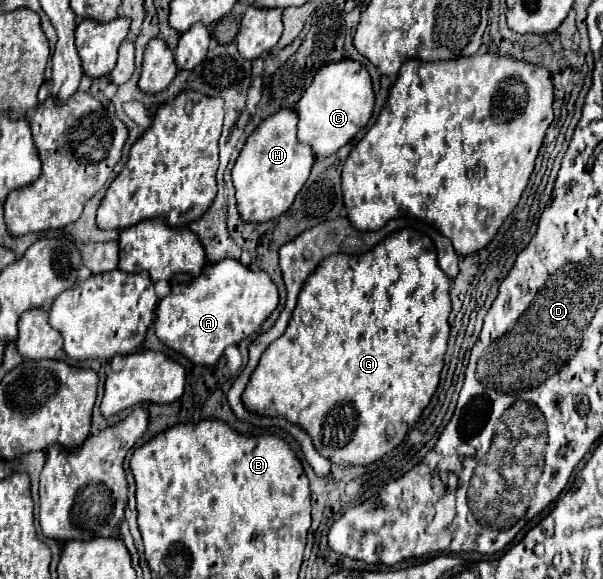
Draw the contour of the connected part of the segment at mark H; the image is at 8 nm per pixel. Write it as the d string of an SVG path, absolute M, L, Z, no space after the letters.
M281 109L267 117L247 139L237 163L233 167L233 185L237 197L237 209L245 223L265 223L285 213L301 187L305 185L313 167L313 151L295 137L297 113L293 109Z

